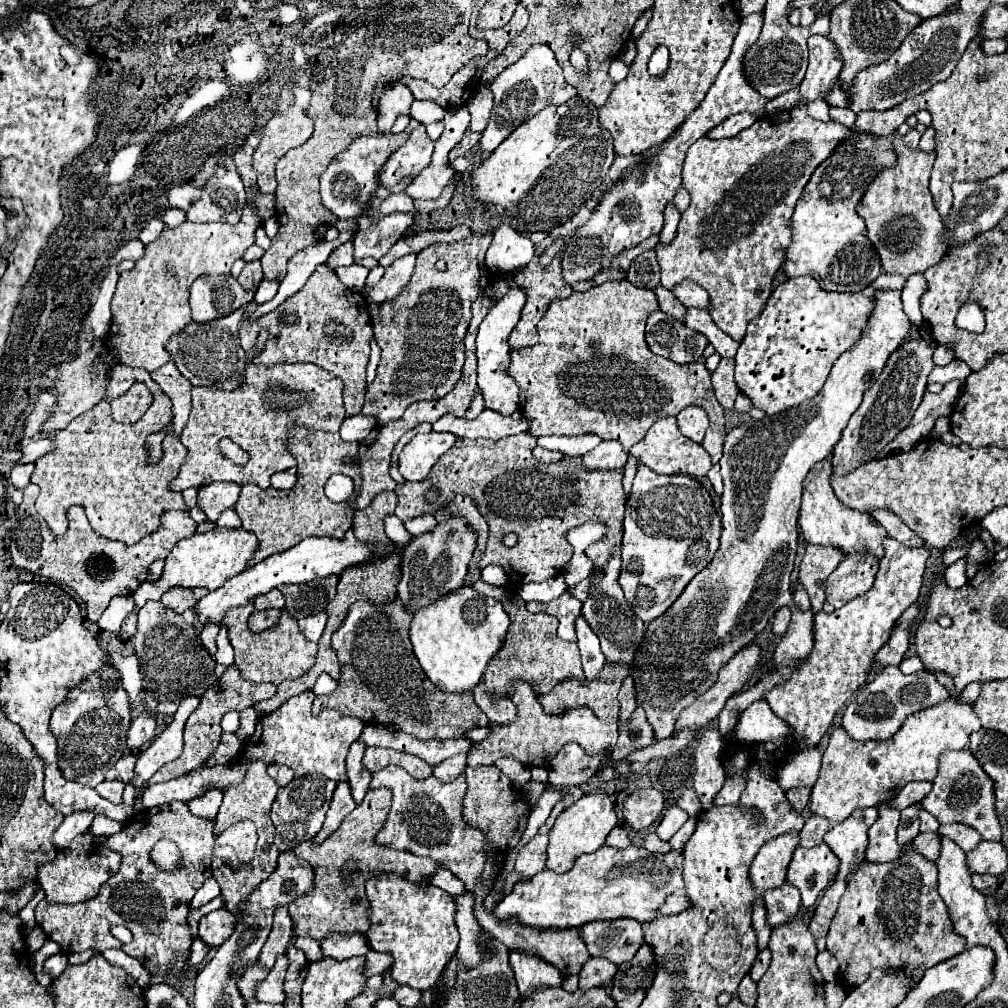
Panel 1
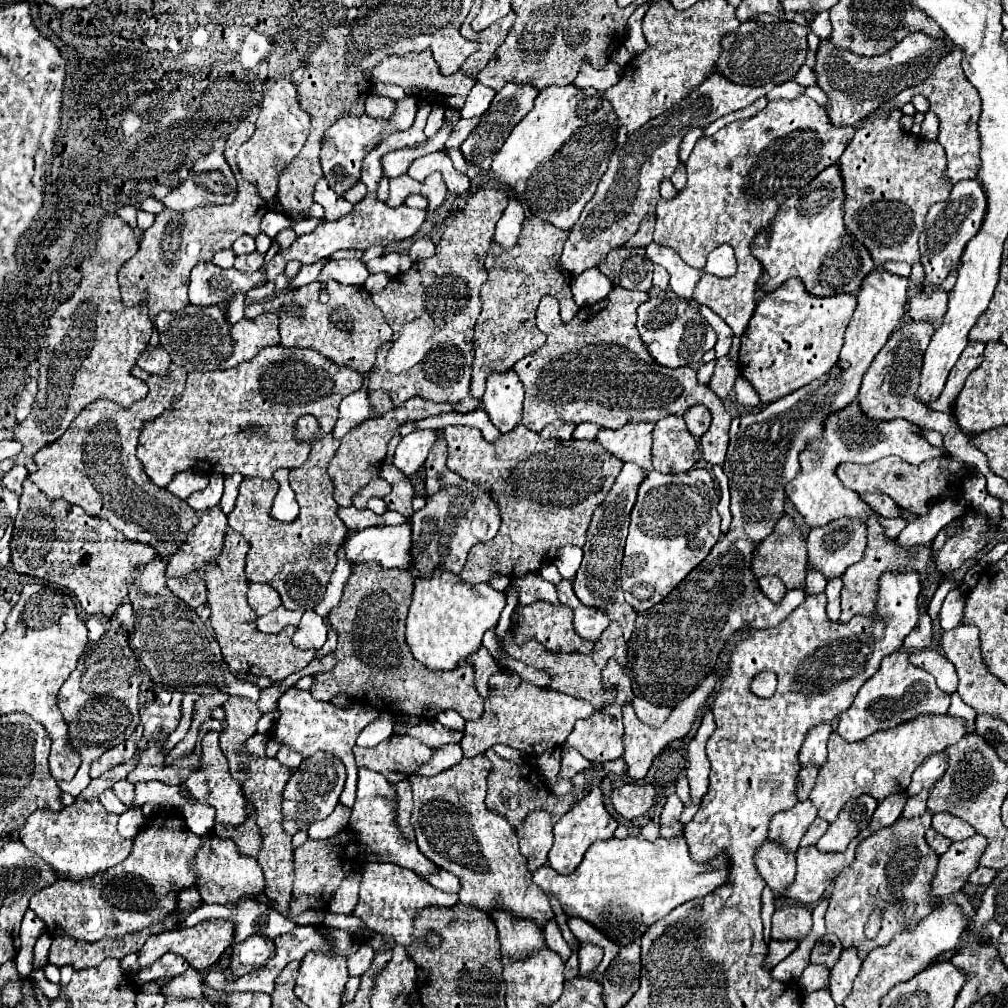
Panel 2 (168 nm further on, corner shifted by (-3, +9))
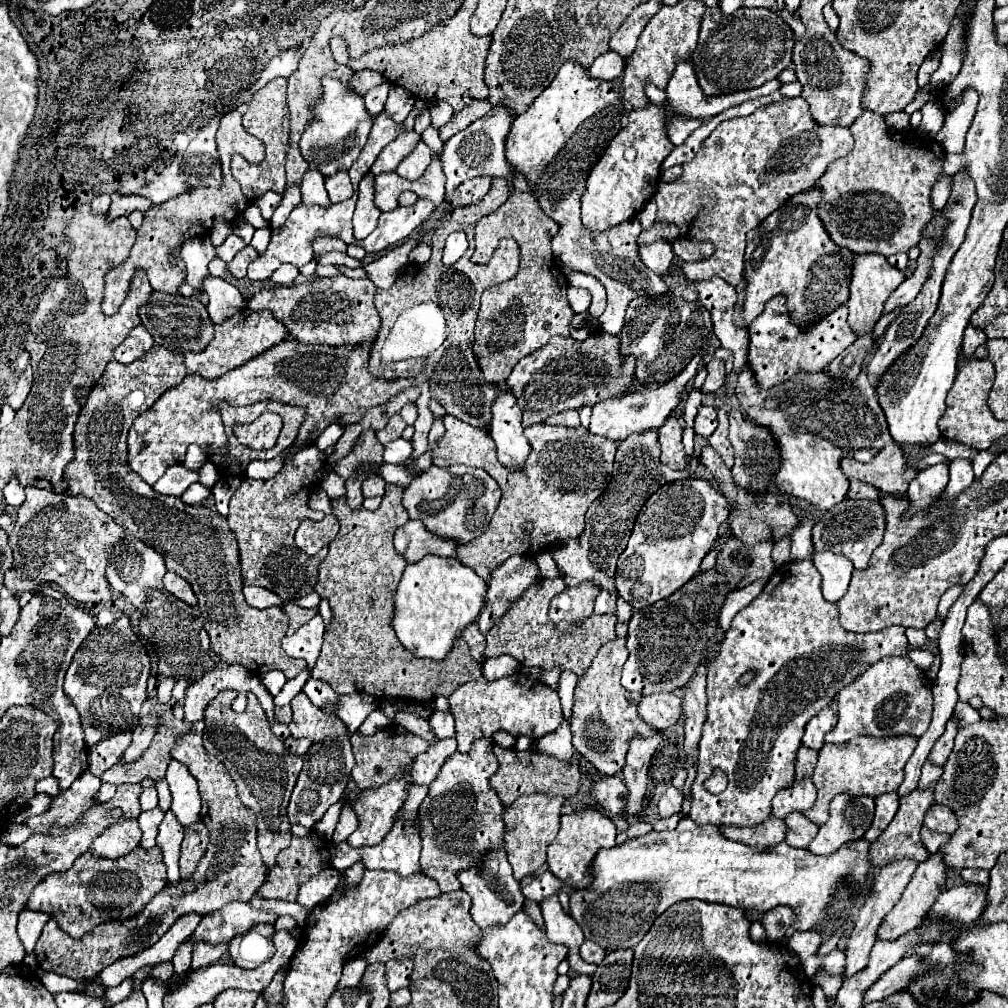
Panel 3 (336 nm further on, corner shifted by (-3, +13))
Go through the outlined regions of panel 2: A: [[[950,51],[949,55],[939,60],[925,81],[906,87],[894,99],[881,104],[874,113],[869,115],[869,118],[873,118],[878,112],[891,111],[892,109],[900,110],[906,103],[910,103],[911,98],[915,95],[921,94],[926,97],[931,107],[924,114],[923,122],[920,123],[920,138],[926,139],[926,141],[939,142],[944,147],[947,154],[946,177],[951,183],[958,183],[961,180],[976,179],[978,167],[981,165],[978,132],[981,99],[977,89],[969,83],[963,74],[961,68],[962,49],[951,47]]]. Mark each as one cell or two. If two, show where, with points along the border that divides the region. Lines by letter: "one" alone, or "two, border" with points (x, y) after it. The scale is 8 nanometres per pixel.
A: two, border (930, 109), (938, 120), (936, 140)

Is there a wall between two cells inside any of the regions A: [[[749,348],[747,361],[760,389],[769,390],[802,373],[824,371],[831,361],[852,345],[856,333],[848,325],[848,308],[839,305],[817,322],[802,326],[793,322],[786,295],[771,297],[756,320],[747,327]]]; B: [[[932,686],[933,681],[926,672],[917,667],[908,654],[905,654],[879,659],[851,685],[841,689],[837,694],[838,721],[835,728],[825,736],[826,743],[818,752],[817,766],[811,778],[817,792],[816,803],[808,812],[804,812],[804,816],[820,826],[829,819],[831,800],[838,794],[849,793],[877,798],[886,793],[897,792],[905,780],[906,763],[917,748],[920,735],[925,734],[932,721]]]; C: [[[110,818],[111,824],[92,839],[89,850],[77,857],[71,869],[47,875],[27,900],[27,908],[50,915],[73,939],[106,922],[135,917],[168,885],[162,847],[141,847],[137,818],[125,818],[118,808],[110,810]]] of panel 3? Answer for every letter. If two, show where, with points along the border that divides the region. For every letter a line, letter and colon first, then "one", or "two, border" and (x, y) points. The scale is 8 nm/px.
A: one
B: two, border (919, 736), (908, 732), (879, 737), (860, 734), (844, 742), (826, 742)
C: two, border (139, 845), (117, 858), (95, 856), (88, 851)

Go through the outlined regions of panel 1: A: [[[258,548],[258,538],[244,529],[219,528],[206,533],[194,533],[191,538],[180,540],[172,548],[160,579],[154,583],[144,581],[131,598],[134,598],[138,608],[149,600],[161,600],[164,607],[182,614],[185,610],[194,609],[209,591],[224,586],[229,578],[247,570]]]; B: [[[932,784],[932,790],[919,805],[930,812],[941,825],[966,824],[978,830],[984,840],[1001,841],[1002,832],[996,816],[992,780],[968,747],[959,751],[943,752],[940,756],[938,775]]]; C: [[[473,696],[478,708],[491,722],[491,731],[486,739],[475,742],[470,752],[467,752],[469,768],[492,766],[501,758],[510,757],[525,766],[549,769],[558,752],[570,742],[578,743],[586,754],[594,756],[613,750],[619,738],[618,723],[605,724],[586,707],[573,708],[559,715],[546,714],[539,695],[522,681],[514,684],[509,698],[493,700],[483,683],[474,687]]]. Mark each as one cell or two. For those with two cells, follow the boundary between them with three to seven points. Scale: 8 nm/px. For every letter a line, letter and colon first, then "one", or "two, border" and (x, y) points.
A: two, border (208, 591), (203, 586), (173, 585), (160, 599)
B: one
C: two, border (509, 697), (516, 707), (517, 716), (508, 723), (491, 723)

